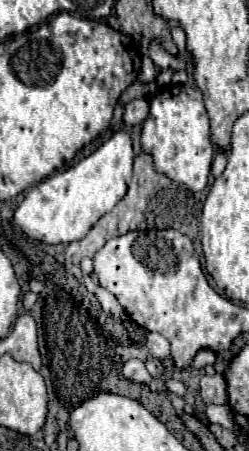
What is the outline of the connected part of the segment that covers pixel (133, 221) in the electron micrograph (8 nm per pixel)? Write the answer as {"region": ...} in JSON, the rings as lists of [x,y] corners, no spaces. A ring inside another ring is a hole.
{"region":[[[138,154],[134,158],[133,177],[128,184],[125,197],[118,202],[108,212],[106,216],[102,216],[96,226],[88,232],[88,236],[84,240],[72,242],[66,246],[66,256],[70,256],[70,260],[74,264],[80,264],[82,258],[92,258],[110,238],[114,236],[122,236],[130,231],[147,231],[152,229],[180,228],[184,218],[186,218],[186,200],[188,200],[188,188],[184,184],[176,184],[170,178],[156,174],[154,166],[152,166],[152,156],[148,154]],[[150,192],[150,198],[146,198],[144,194]],[[146,203],[146,208],[143,208]]]}

